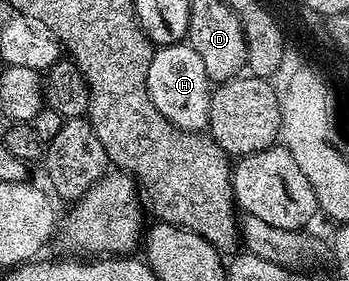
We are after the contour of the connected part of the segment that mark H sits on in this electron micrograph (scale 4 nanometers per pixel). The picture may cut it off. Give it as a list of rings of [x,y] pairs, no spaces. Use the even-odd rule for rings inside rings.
[[[188,42],[172,43],[154,50],[151,65],[147,65],[145,88],[155,109],[159,109],[159,113],[163,113],[163,117],[167,117],[171,125],[184,131],[198,133],[208,128],[213,92],[207,77],[207,69],[203,69],[203,60]]]

